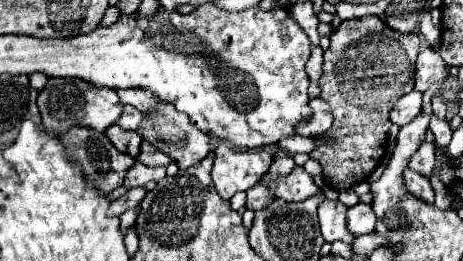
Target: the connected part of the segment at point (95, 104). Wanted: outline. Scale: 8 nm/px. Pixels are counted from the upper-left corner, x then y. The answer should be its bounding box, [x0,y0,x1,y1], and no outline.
[37,78,123,134]

